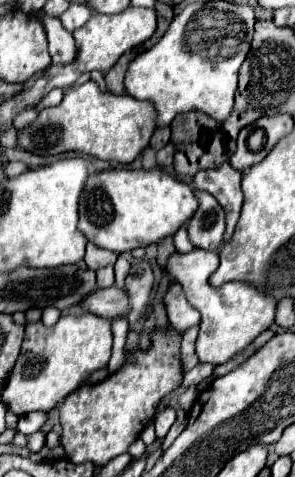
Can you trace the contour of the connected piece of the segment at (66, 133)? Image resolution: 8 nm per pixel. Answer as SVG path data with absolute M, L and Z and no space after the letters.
M86 82L82 86L72 86L64 90L64 98L58 106L44 108L38 112L38 118L28 126L18 130L18 146L40 156L62 154L62 152L84 152L88 156L108 160L108 162L122 162L130 164L150 142L156 128L156 112L152 102L140 102L128 94L116 96L110 92L100 92L96 82Z

